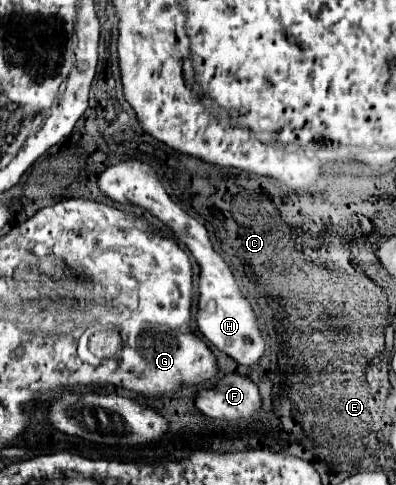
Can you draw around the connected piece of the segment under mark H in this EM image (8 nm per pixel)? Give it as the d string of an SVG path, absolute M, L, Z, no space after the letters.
M125 160L109 166L103 174L97 178L99 190L103 196L117 204L133 204L145 208L151 216L161 220L169 230L173 230L175 238L187 246L187 250L195 256L199 264L199 304L197 304L197 328L199 332L221 352L231 356L243 366L253 366L259 362L259 358L265 352L265 340L261 338L257 330L257 322L253 316L253 310L247 302L247 298L241 294L233 272L229 264L213 250L209 242L209 234L203 224L199 224L195 218L191 218L187 212L183 212L165 192L161 182L157 180L157 174L151 166L139 162L139 160Z

